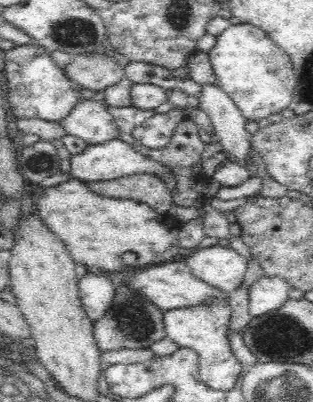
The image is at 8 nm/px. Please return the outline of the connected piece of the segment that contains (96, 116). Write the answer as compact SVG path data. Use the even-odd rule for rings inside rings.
M80 99L74 106L74 109L62 117L59 124L64 128L65 135L74 135L84 139L89 146L102 145L106 141L112 141L118 138L117 125L114 123L114 118L103 102L96 100Z

